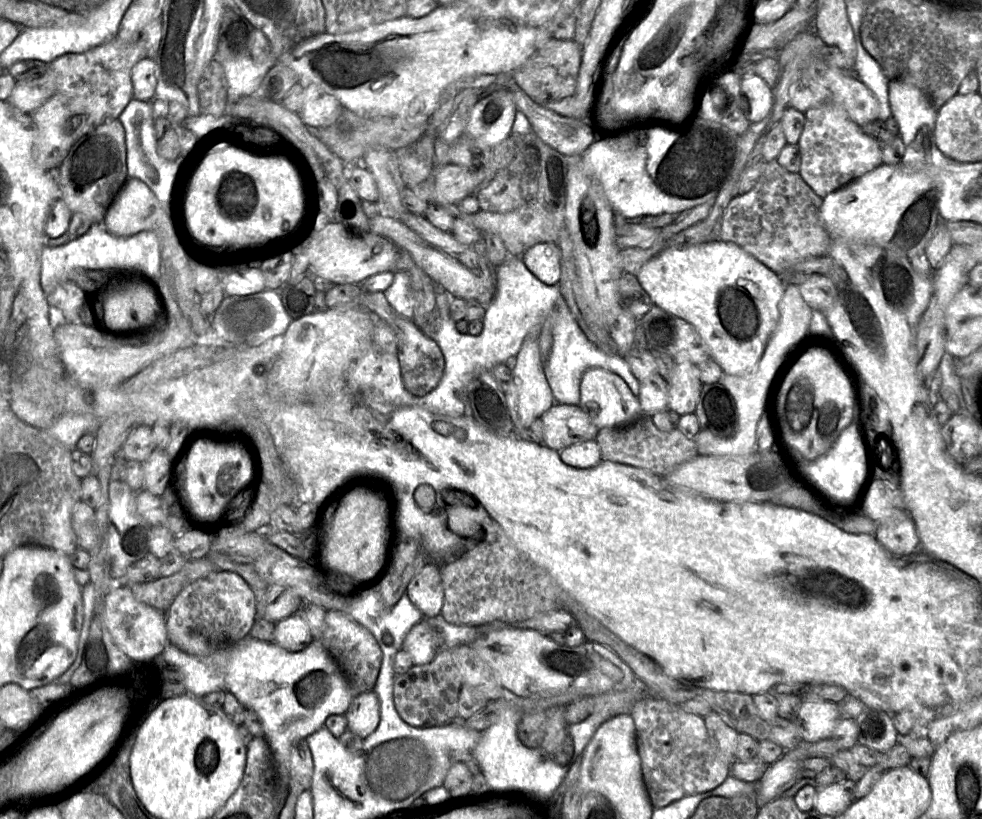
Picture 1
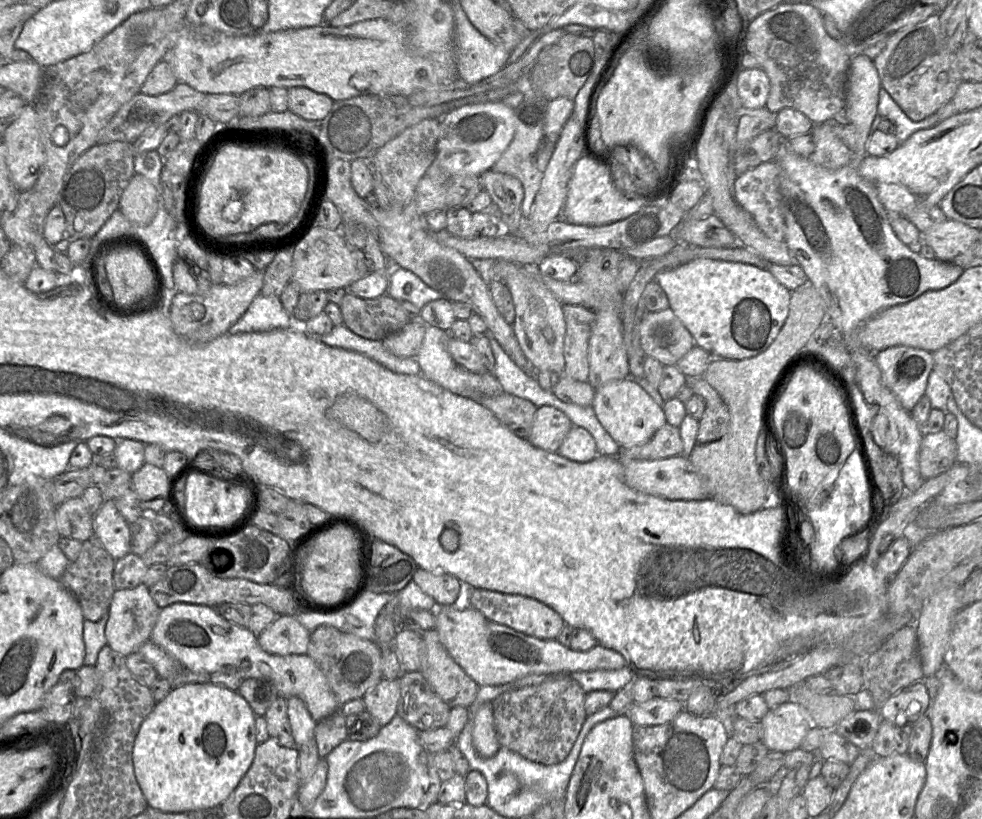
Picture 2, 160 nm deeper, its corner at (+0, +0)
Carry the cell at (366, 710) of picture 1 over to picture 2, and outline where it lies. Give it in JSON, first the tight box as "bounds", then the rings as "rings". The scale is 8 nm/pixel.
{"bounds":[363,678,400,726],"rings":[[[383,678],[363,696],[365,709],[385,726],[393,719],[398,711],[400,699],[399,679]]]}

